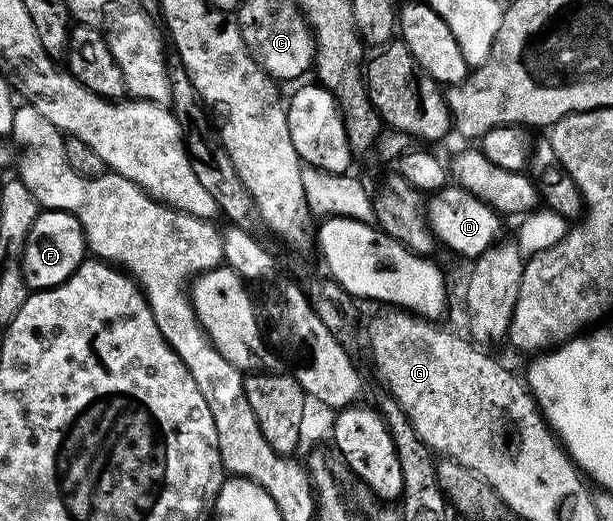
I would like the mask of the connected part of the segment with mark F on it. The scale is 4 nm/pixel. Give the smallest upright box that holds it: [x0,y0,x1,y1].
[20,211,87,290]

